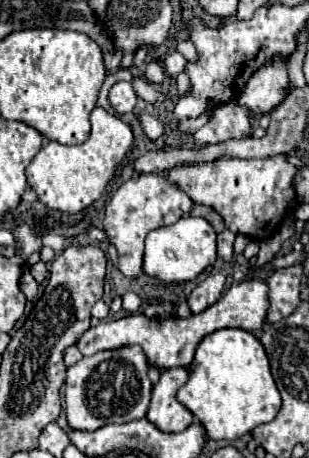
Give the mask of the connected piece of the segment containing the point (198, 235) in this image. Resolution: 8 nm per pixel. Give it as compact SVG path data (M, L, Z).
M181 217L177 223L151 231L145 239L143 273L157 279L161 285L181 285L197 279L207 267L217 261L215 231L203 217Z

